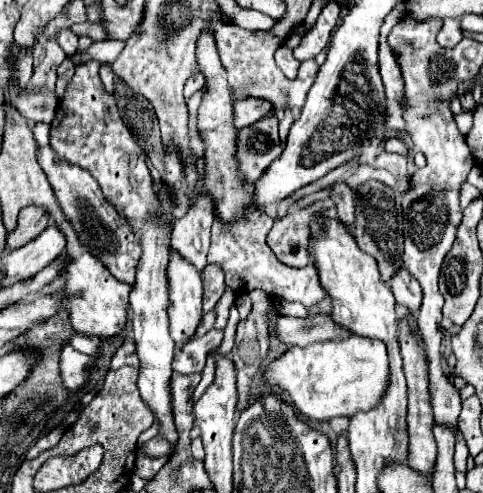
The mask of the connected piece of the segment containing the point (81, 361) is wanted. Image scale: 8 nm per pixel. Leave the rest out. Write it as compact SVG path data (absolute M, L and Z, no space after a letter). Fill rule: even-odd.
M64 344L60 350L60 374L62 382L70 390L80 390L82 384L88 378L88 368L94 364L94 360L78 350L74 350L70 344Z

